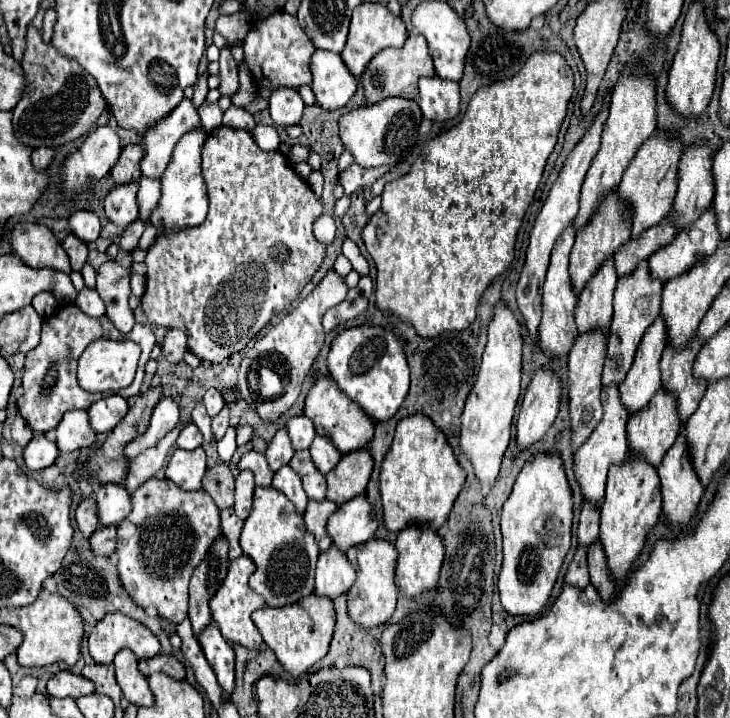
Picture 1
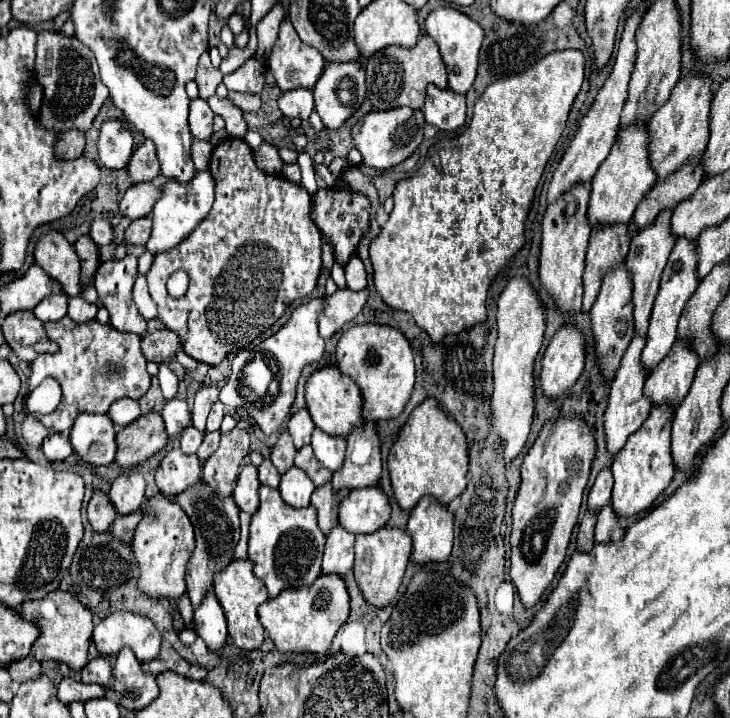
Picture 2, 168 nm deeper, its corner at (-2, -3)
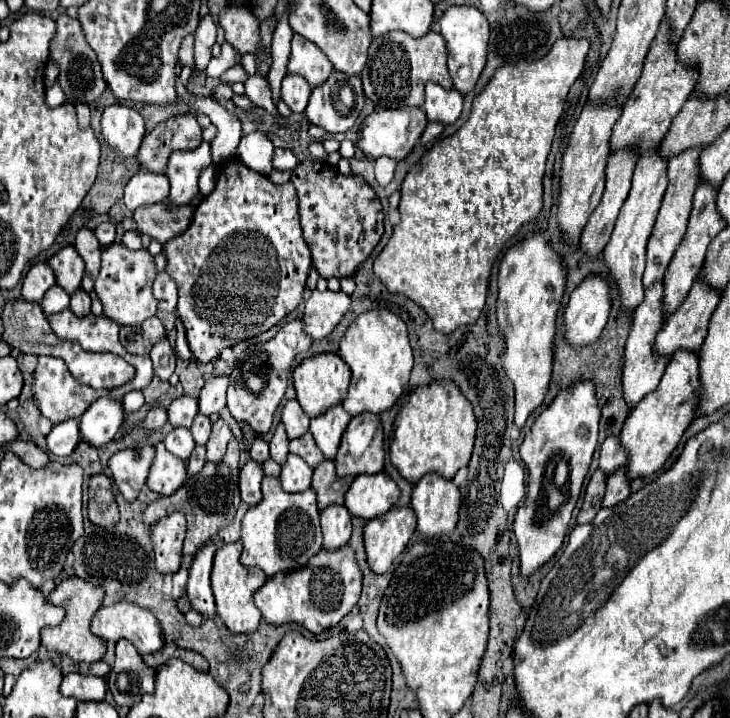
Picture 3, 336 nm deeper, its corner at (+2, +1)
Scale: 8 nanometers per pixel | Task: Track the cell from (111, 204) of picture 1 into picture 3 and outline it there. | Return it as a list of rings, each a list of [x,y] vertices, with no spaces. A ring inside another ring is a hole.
[[[140,171],[128,181],[126,191],[124,191],[124,203],[130,211],[134,211],[142,205],[166,201],[168,191],[170,191],[170,185],[166,181],[166,175]]]

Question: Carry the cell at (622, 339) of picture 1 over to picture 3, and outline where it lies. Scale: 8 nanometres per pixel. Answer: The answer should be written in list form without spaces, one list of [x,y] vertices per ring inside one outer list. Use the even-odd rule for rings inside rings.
[[[686,153],[686,157],[678,157],[678,161],[670,161],[666,169],[668,187],[662,197],[662,205],[652,229],[652,235],[648,239],[646,247],[646,271],[644,271],[644,287],[652,287],[656,281],[660,281],[666,273],[668,263],[674,257],[674,251],[678,249],[684,233],[686,233],[686,221],[692,209],[692,195],[694,195],[694,181],[690,181],[690,173],[694,173],[694,165],[698,165],[698,153]]]

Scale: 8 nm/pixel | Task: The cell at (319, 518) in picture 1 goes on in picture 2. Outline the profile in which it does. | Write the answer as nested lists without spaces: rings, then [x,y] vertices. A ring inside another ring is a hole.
[[[320,485],[314,489],[312,493],[312,505],[318,511],[318,527],[328,533],[334,525],[338,525],[338,507],[342,503],[342,499],[346,497],[348,491],[342,493],[334,493],[332,485]]]

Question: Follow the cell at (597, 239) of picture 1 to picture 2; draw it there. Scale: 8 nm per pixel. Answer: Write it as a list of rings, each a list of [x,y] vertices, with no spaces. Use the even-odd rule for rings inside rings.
[[[634,125],[634,129],[626,129],[626,133],[622,133],[622,141],[614,143],[610,155],[604,159],[592,179],[588,209],[590,225],[628,223],[650,185],[654,185],[654,171],[650,169],[650,161],[646,161],[646,125]]]

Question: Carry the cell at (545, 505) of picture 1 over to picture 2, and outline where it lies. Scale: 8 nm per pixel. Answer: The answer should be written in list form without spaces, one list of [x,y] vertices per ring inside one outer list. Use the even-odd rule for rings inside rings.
[[[562,415],[544,423],[538,439],[528,449],[522,463],[522,485],[512,507],[512,565],[510,577],[524,607],[540,601],[552,583],[558,567],[566,559],[566,547],[578,519],[590,465],[596,455],[594,431],[582,415]]]

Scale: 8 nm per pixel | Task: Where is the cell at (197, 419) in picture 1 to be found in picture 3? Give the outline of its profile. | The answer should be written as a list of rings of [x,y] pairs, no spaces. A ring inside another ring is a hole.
[[[220,375],[210,381],[200,391],[198,397],[198,409],[202,415],[212,415],[218,413],[226,405],[226,389],[228,389],[228,377]]]

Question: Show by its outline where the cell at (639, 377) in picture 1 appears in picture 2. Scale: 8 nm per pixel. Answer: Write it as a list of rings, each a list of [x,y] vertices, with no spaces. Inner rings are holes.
[[[676,241],[674,253],[670,253],[668,265],[666,265],[666,269],[662,273],[660,291],[656,295],[654,311],[652,311],[652,317],[650,317],[650,327],[648,327],[648,333],[646,333],[646,347],[642,351],[642,363],[644,363],[644,367],[648,371],[652,371],[654,365],[658,361],[662,361],[662,357],[666,357],[666,353],[674,345],[678,319],[682,315],[682,309],[684,309],[686,301],[696,291],[698,283],[700,281],[694,277],[694,241]]]

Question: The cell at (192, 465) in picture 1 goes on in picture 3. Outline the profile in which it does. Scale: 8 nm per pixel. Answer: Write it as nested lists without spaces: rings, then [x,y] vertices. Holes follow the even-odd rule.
[[[164,443],[156,445],[156,455],[148,475],[148,487],[158,495],[174,493],[186,481],[186,463],[180,457],[174,457]]]

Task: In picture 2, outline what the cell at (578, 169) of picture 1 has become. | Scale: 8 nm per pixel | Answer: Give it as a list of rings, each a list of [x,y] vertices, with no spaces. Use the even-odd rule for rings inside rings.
[[[642,1],[636,11],[632,11],[626,17],[626,25],[622,31],[622,39],[620,39],[620,47],[618,47],[618,55],[616,55],[616,63],[614,69],[610,73],[610,77],[606,79],[606,83],[602,85],[602,89],[598,91],[594,103],[590,105],[590,109],[586,111],[586,115],[580,119],[580,127],[578,133],[574,135],[570,147],[566,149],[558,169],[554,171],[550,189],[548,189],[548,203],[552,203],[556,197],[560,197],[566,189],[570,189],[574,183],[584,183],[588,179],[594,177],[596,169],[600,167],[600,163],[608,157],[612,143],[614,143],[614,129],[618,129],[618,121],[620,121],[620,113],[622,113],[622,105],[626,103],[626,93],[628,93],[628,81],[630,81],[630,73],[634,69],[634,53],[636,53],[636,31],[638,25],[642,23],[642,17],[646,13],[648,5],[646,1]]]

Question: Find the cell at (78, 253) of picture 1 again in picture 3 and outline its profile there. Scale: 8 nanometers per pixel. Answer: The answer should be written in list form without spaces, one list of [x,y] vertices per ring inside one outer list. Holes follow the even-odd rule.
[[[80,229],[76,233],[74,247],[76,247],[76,251],[82,255],[82,259],[86,263],[86,277],[82,281],[82,287],[90,293],[92,291],[92,285],[94,285],[94,279],[98,275],[98,269],[100,269],[100,253],[102,253],[102,247],[100,247],[96,235],[90,229]]]

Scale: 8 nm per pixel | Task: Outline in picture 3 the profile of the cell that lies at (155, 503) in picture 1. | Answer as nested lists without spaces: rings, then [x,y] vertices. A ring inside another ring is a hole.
[[[170,513],[152,525],[152,549],[156,571],[160,575],[174,575],[182,563],[182,545],[186,537],[184,513]]]

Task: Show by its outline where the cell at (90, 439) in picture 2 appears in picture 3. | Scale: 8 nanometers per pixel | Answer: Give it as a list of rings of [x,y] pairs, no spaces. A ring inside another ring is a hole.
[[[98,399],[80,419],[80,437],[92,447],[100,449],[114,439],[124,423],[124,411],[120,401]]]

